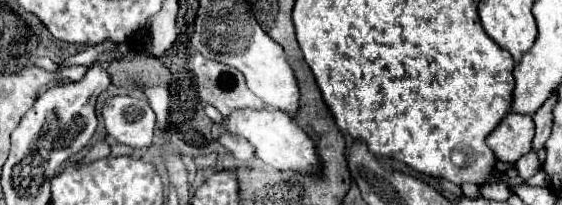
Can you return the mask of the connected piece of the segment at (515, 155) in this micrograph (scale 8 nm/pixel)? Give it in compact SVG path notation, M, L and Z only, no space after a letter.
M508 113L500 125L486 137L486 145L494 151L496 161L514 165L532 149L532 117Z

